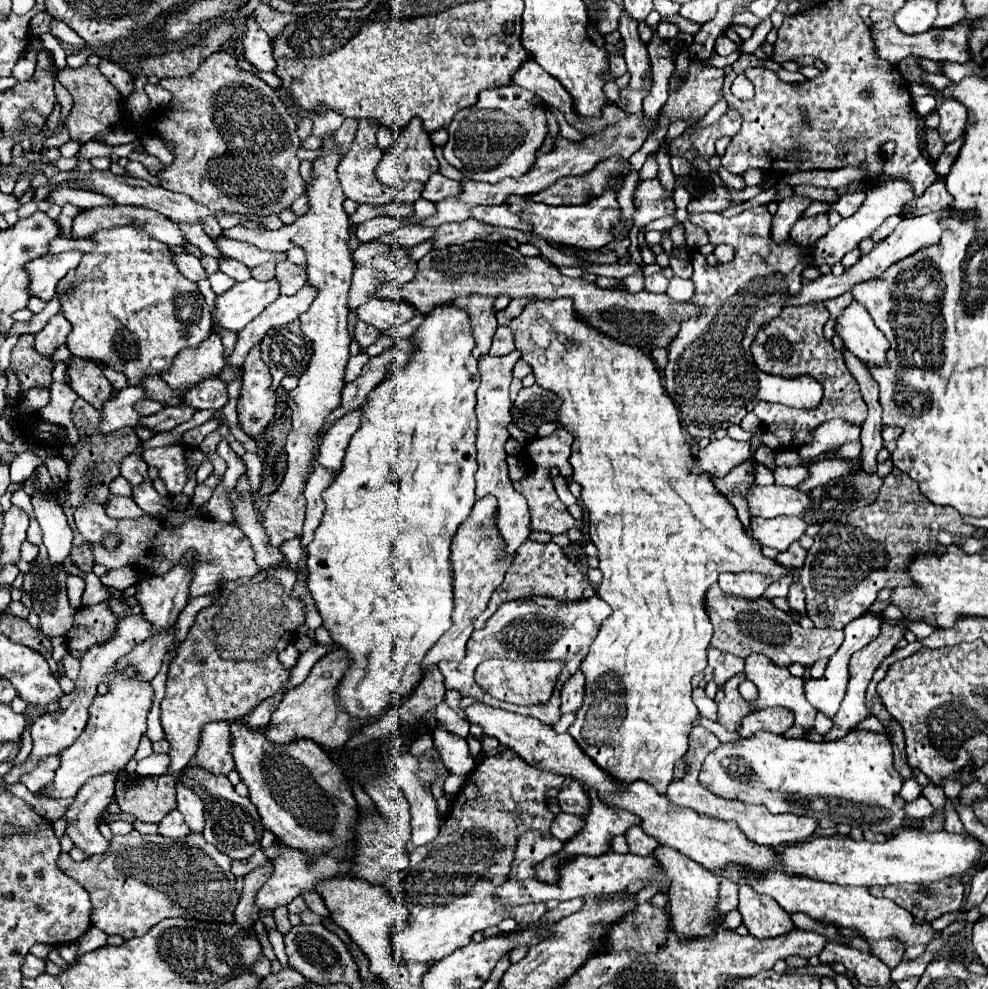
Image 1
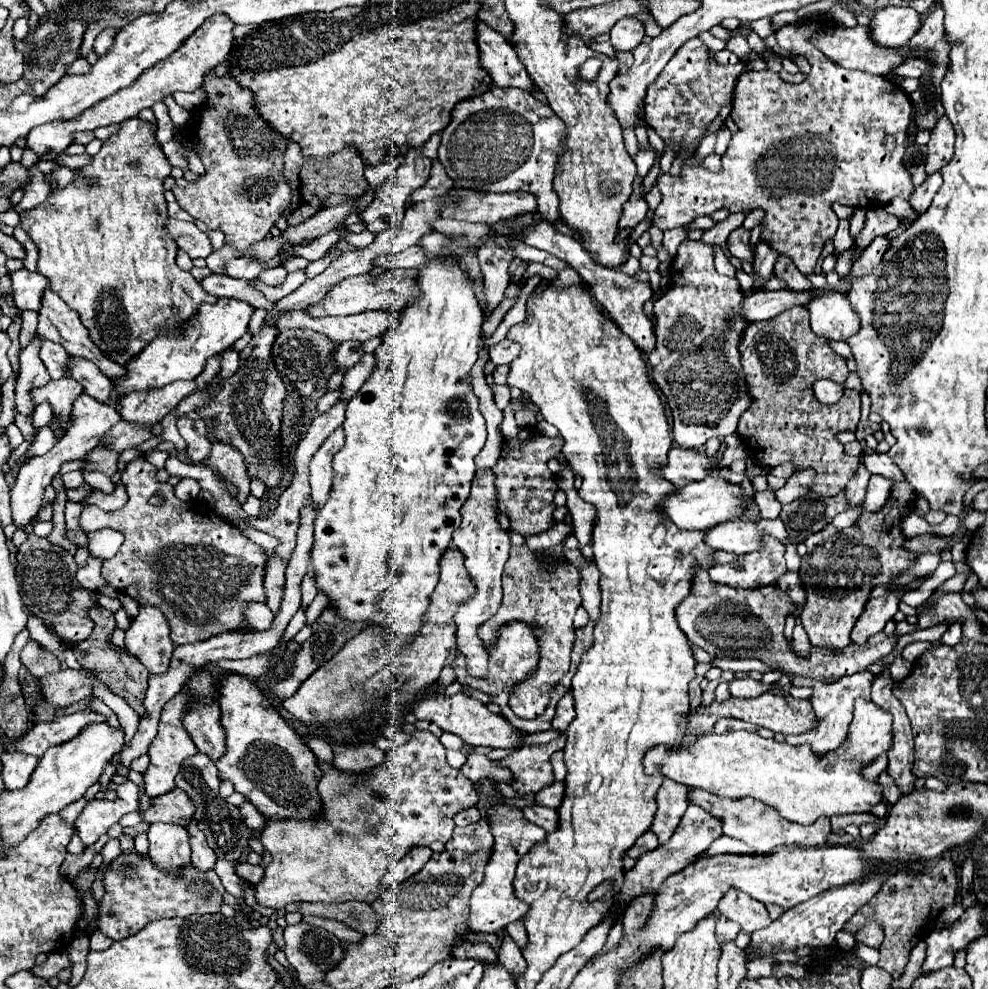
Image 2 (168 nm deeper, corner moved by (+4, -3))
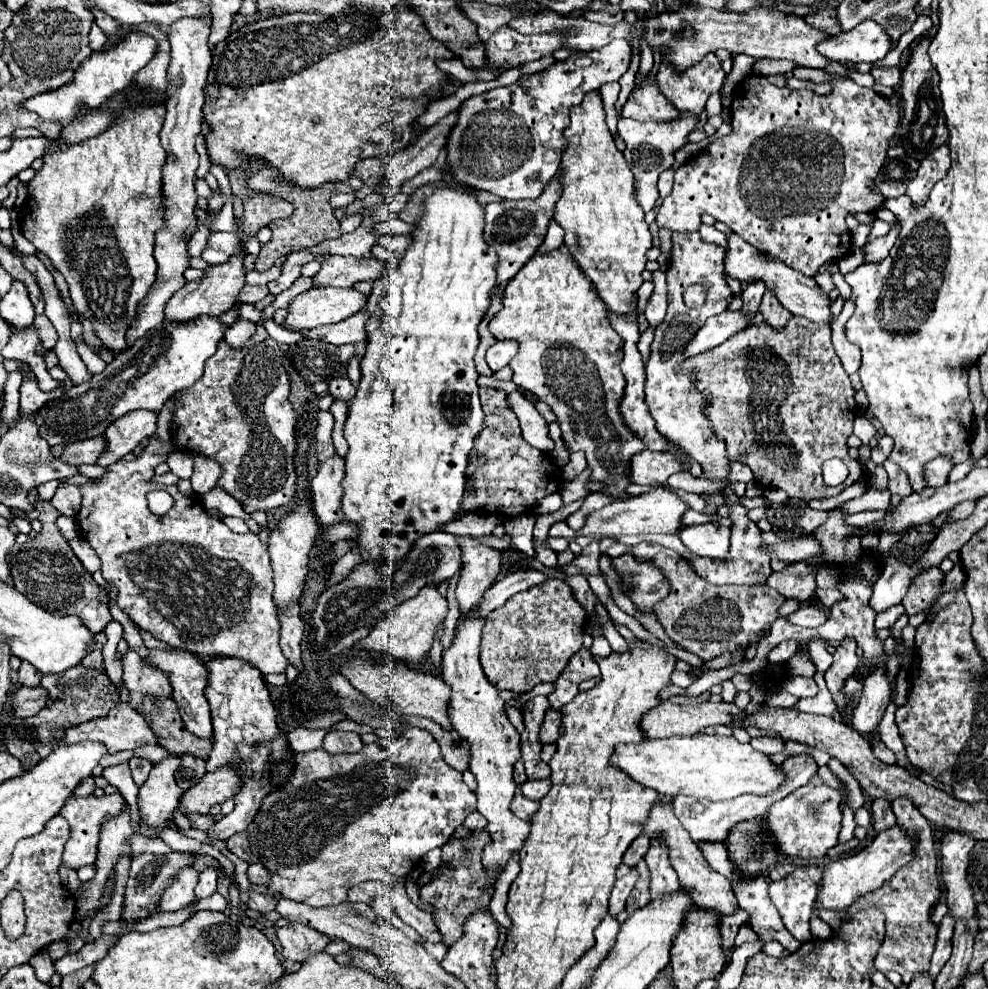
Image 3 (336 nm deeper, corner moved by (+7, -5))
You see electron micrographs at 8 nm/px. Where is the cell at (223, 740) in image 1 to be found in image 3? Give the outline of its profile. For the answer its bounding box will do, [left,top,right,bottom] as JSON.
[149,649,211,739]

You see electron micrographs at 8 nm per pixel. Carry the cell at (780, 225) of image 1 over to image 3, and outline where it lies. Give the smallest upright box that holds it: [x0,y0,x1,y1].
[743,279,765,313]

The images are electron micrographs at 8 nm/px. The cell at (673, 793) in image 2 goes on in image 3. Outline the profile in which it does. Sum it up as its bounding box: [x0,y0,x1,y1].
[645,837,679,899]

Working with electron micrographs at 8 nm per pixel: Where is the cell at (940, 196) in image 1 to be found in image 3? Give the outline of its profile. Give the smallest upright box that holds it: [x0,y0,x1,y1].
[839,247,864,276]

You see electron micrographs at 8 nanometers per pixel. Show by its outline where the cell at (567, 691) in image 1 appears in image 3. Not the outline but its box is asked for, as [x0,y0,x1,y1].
[539,707,561,743]

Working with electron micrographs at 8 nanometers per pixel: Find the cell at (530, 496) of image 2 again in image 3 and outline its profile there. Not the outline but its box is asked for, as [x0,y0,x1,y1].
[461,387,559,517]

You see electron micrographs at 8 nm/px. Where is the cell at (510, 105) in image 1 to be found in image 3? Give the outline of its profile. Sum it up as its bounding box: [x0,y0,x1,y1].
[447,39,629,199]

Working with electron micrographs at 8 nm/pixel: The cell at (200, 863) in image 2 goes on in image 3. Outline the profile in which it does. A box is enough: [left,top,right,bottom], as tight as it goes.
[195,867,217,899]

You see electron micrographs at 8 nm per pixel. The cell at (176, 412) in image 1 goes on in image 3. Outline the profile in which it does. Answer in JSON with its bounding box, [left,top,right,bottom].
[63,435,107,467]

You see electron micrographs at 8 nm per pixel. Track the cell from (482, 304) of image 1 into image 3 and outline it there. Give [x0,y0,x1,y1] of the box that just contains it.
[485,177,559,285]

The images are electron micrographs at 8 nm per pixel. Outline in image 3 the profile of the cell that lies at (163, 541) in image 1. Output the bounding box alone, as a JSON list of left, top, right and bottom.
[77,435,287,675]

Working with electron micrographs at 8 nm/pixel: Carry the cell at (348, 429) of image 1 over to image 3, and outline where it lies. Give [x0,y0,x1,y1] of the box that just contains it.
[311,453,345,525]

